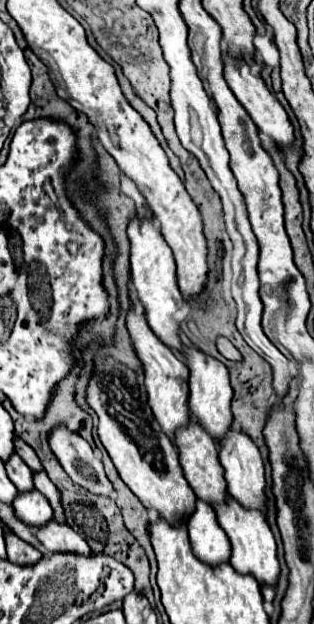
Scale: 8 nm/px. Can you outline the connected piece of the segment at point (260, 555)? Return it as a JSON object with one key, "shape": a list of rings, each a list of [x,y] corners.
{"shape":[[[228,495],[228,501],[224,501],[222,505],[212,505],[212,507],[216,511],[218,525],[222,525],[222,529],[226,531],[226,537],[230,537],[230,545],[232,545],[230,565],[240,573],[254,575],[258,583],[268,583],[274,587],[278,581],[280,565],[278,565],[278,557],[276,557],[276,541],[266,523],[264,511],[242,509],[242,505],[238,505],[238,501],[234,501],[234,497],[230,497],[230,495]]]}

